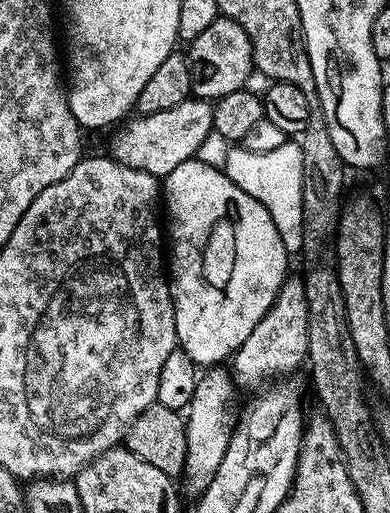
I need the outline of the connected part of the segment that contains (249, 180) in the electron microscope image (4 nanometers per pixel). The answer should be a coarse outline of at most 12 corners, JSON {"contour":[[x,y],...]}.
{"contour":[[211,131],[196,160],[263,203],[290,255],[302,252],[303,151],[231,147]]}

